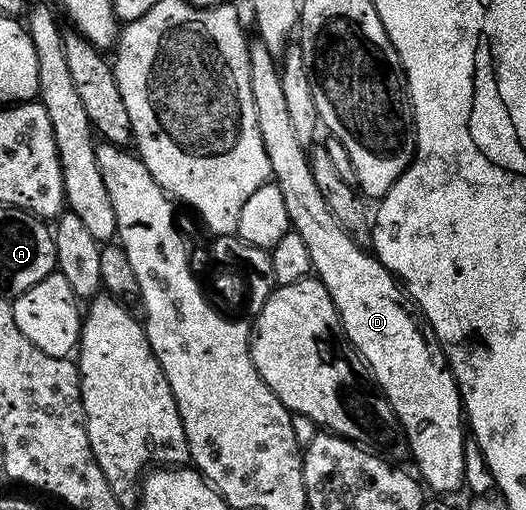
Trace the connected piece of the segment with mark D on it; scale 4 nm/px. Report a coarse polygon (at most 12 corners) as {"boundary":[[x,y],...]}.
{"boundary":[[248,43],[291,228],[407,435],[418,479],[464,487],[447,356],[391,271],[333,218],[277,58]]}

